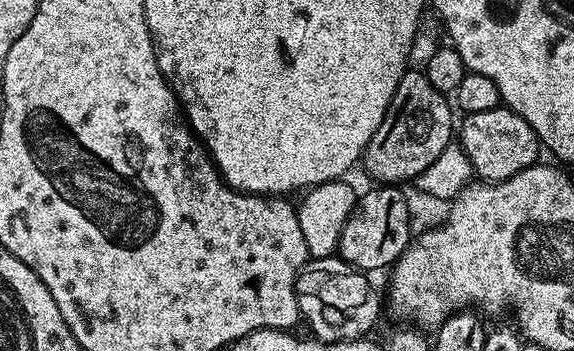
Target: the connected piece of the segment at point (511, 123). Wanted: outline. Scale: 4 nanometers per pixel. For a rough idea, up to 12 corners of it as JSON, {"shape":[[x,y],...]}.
{"shape":[[505,106],[463,115],[456,140],[482,182],[540,160],[532,126]]}

